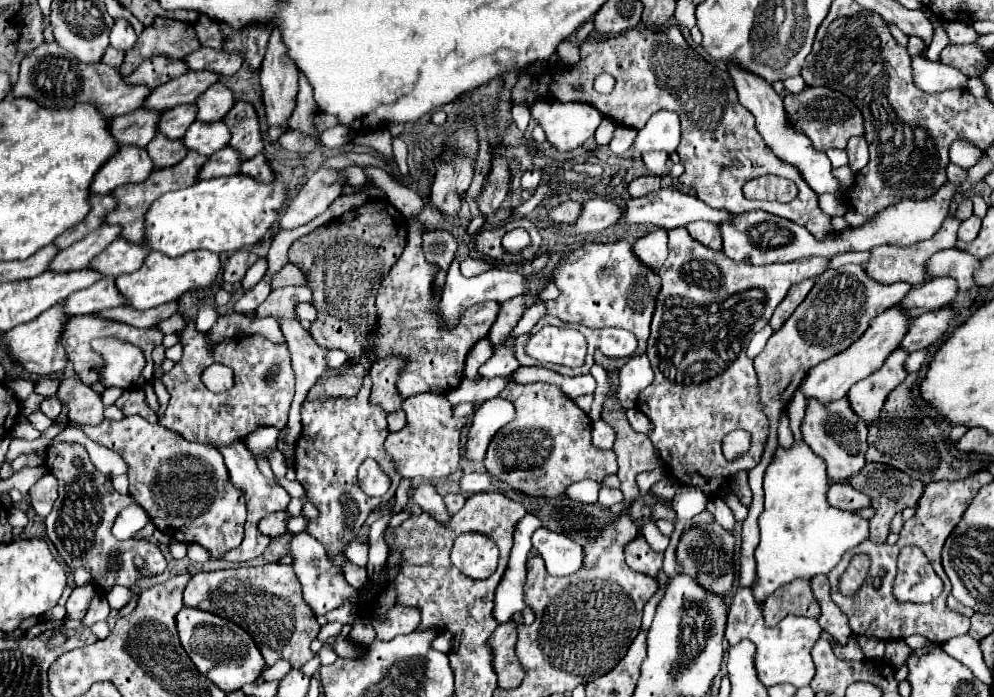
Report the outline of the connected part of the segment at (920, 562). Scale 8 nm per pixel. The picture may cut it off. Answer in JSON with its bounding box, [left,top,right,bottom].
[894,546,942,602]

